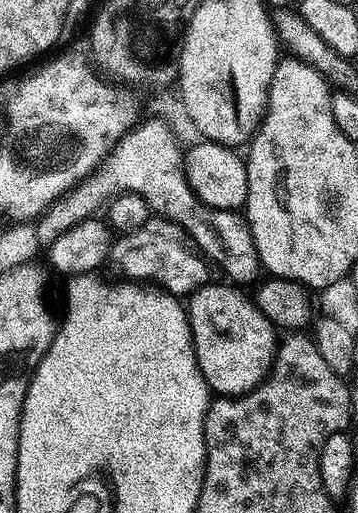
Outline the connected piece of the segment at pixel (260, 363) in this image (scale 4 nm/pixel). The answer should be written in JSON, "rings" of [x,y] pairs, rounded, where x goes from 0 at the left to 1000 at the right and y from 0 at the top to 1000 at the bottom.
{"rings":[[[589,548],[528,577],[542,686],[559,727],[601,772],[687,770],[723,754],[754,727],[771,690],[771,639],[737,618],[718,589],[676,569],[684,565],[620,552]]]}

